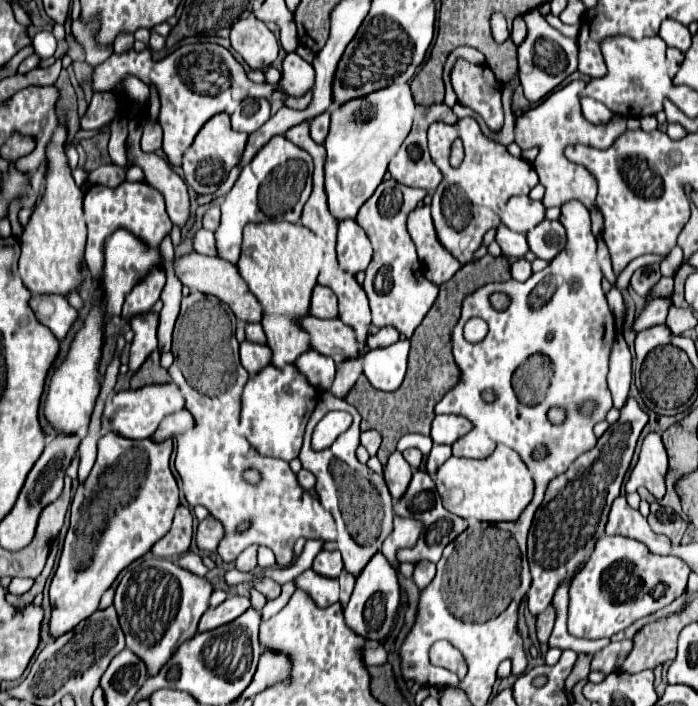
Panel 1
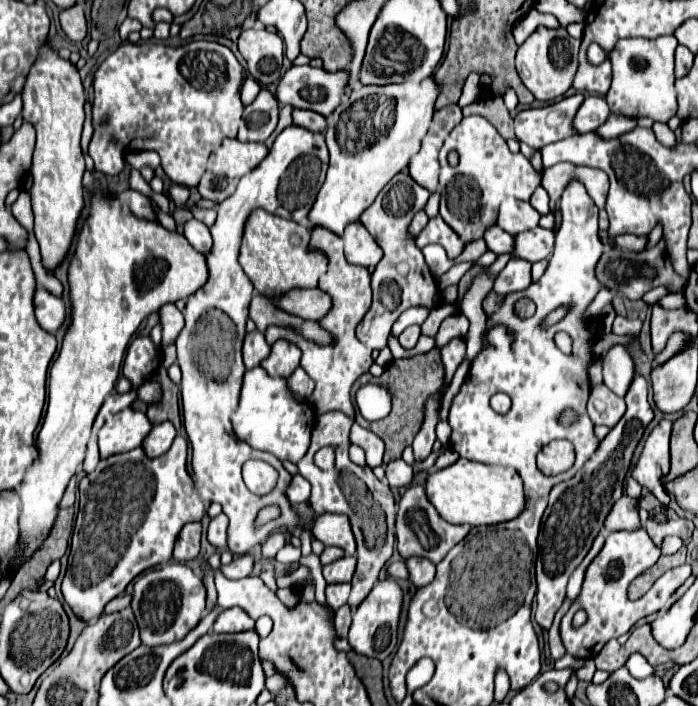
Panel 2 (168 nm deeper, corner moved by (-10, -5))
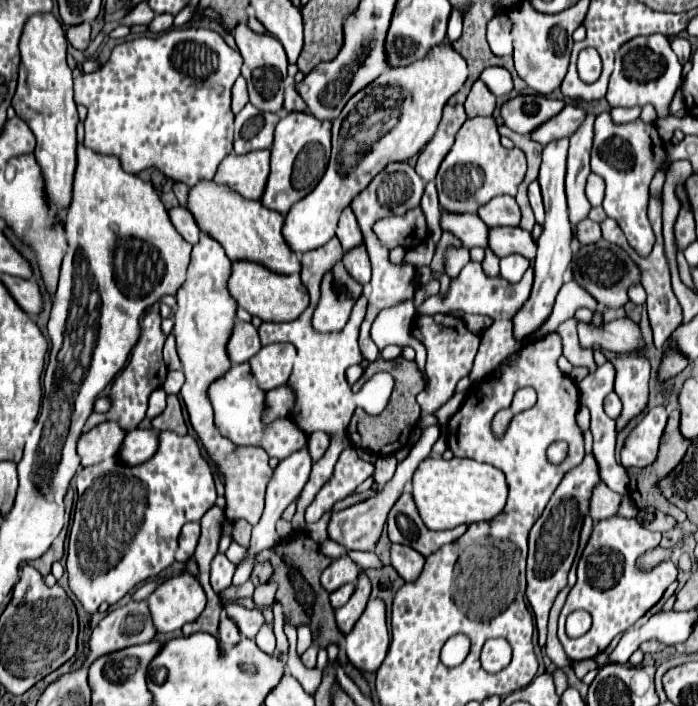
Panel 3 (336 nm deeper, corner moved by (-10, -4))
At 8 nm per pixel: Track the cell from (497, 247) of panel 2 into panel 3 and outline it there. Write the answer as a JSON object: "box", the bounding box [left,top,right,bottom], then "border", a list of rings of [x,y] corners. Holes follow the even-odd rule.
{"box":[442,212,490,248],"border":[[[442,212],[442,230],[450,230],[454,236],[458,236],[466,248],[488,248],[490,228],[478,216],[458,216]]]}

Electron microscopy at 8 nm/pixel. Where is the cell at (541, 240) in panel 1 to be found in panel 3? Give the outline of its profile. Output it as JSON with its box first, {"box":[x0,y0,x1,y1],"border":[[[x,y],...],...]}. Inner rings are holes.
{"box":[488,228,536,262],"border":[[[490,228],[488,246],[494,250],[496,256],[510,256],[512,252],[528,258],[530,262],[536,258],[536,240],[532,238],[532,232],[522,228]]]}

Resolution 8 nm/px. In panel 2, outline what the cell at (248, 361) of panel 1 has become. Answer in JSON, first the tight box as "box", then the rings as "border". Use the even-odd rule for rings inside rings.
{"box":[242,329,270,369],"border":[[[258,329],[252,333],[246,333],[244,343],[242,343],[242,359],[244,359],[246,369],[258,367],[260,361],[268,357],[268,351],[270,351],[270,345],[266,343],[264,335]]]}

